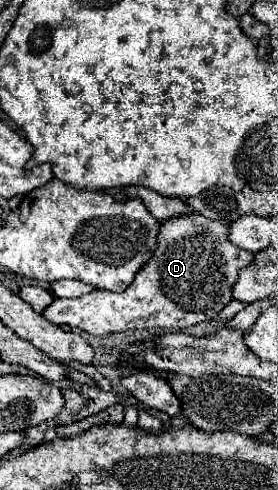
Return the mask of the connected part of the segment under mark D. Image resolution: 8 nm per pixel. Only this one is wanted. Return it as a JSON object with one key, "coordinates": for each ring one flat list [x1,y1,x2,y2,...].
{"coordinates":[[198,212,164,220,158,238,160,242,154,256,124,292,98,290,98,302,92,302,92,292,76,300,56,298,42,316,52,324,76,326,94,336,148,328,186,330,194,324,212,320,232,302,232,286,238,280,240,268,254,260,252,252,228,240,228,224,208,220]]}

